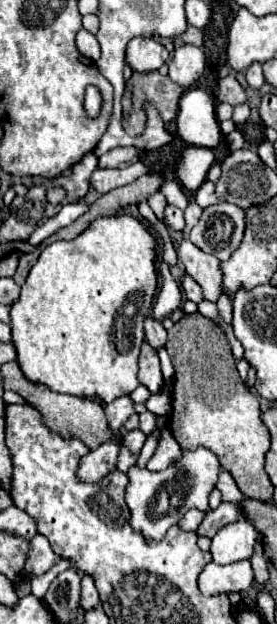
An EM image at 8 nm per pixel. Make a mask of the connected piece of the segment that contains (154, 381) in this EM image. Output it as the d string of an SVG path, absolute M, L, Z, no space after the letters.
M145 341L139 355L139 381L149 387L151 393L159 393L163 385L163 375L159 367L157 351Z

